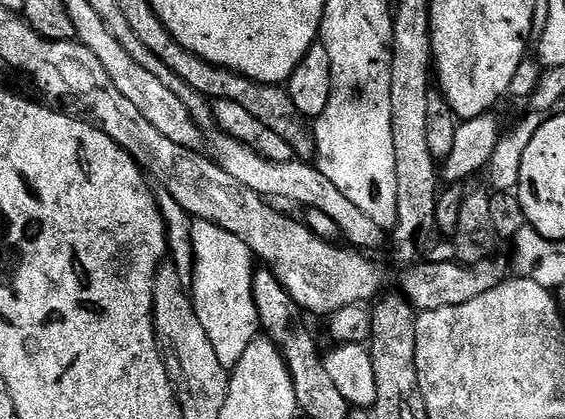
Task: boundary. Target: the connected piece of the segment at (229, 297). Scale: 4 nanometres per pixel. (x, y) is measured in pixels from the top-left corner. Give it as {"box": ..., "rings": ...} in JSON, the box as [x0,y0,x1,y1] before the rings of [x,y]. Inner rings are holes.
{"box":[190,219,261,369],"rings":[[[201,219],[192,220],[192,244],[196,258],[190,284],[192,304],[198,321],[202,321],[202,329],[206,329],[206,337],[210,337],[210,345],[214,345],[218,361],[231,369],[242,361],[246,345],[261,330],[252,288],[254,256],[246,241],[238,241],[234,233]]]}

